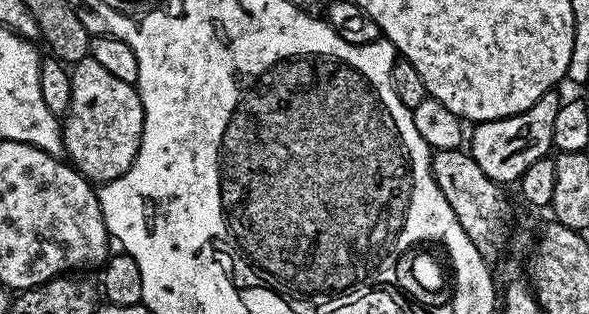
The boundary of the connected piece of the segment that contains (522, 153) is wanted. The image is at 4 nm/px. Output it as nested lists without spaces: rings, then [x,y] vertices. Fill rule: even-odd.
[[[557,92],[545,93],[532,107],[523,113],[517,113],[495,121],[479,121],[468,133],[468,152],[472,159],[488,175],[488,179],[499,183],[517,182],[518,178],[528,171],[529,165],[536,159],[547,156],[552,149],[552,122],[556,119],[556,111],[560,104]]]

